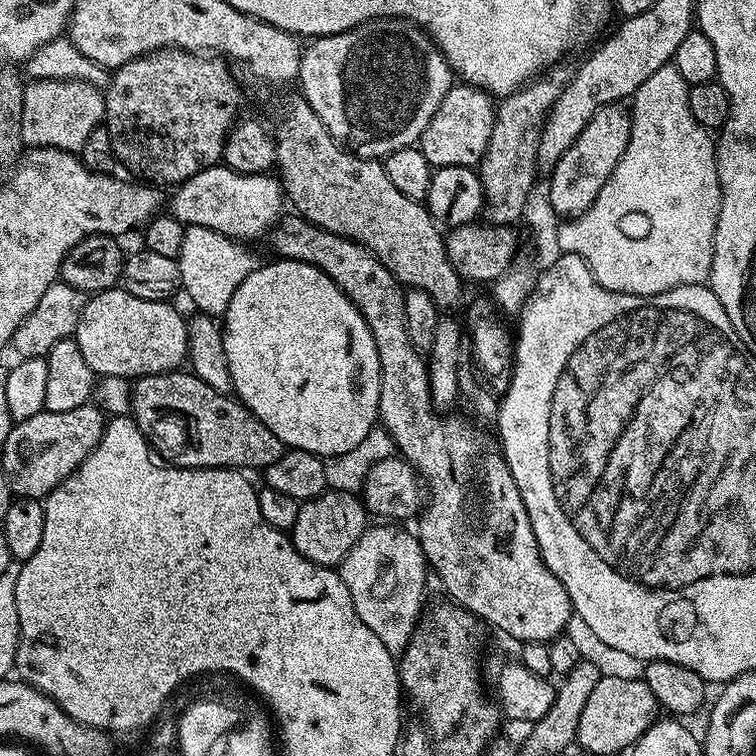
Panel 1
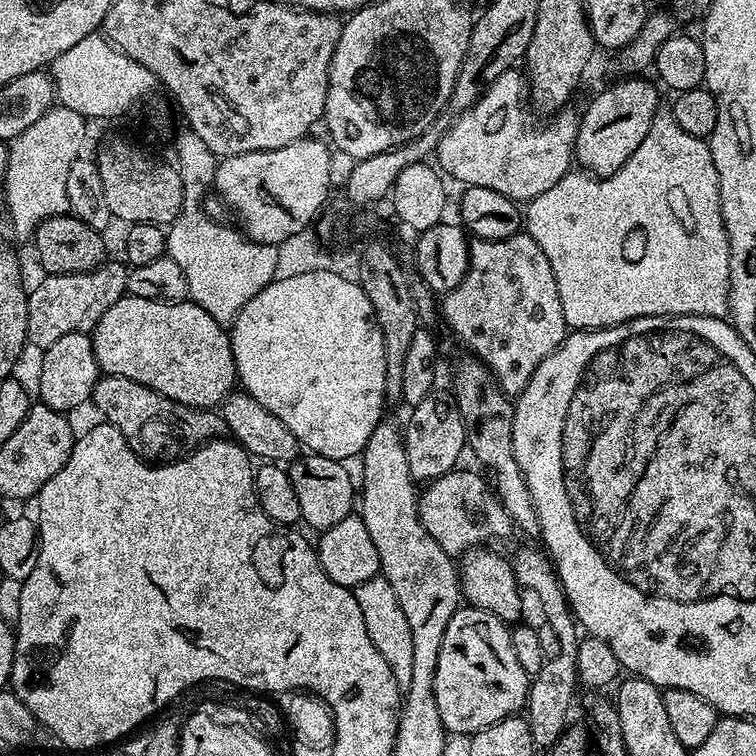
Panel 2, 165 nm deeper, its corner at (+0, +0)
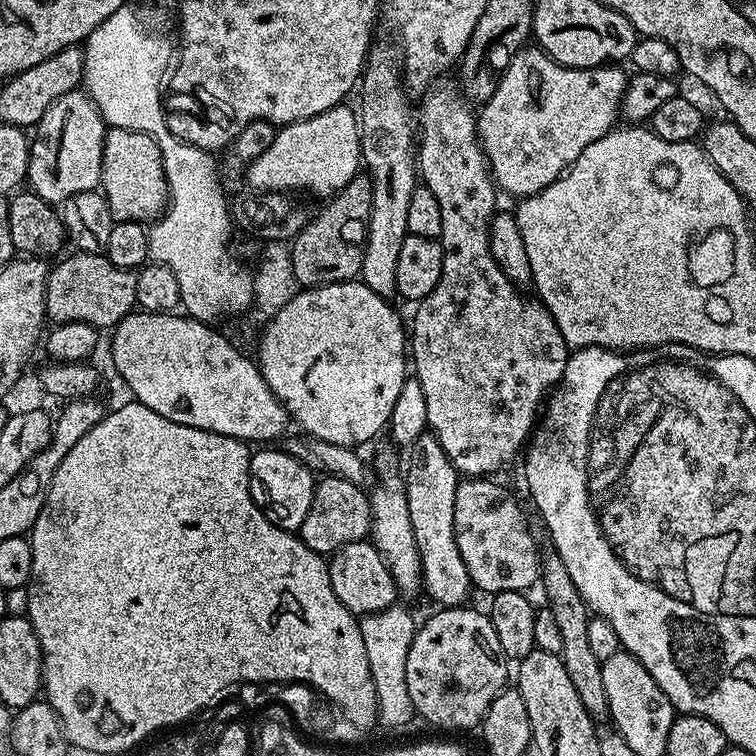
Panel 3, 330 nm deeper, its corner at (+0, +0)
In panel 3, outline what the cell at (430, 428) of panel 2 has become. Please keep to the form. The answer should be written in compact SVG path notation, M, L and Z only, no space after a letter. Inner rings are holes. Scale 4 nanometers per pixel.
M425 434L410 449L408 476L404 480L404 493L410 510L410 526L414 526L414 538L420 551L420 565L424 567L426 596L437 600L437 605L455 608L463 605L468 591L473 591L472 578L462 560L454 526L454 494L461 477L450 462L446 450L435 436Z

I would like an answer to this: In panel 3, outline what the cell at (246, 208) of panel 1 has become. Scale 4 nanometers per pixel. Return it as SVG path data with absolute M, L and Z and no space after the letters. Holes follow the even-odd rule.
M348 106L331 108L314 118L299 120L293 124L283 125L277 131L276 137L262 150L258 158L254 158L248 165L248 180L253 189L258 192L287 192L301 194L309 192L312 196L331 198L355 178L362 168L360 154L360 121L357 113Z

